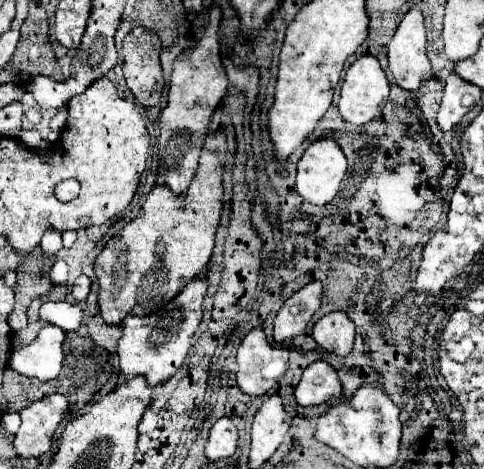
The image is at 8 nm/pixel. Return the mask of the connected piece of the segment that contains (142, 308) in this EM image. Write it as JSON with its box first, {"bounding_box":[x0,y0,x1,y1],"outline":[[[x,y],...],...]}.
{"bounding_box":[95,133,225,325],"outline":[[[209,133],[201,151],[199,169],[187,193],[177,197],[165,185],[155,185],[153,191],[147,195],[139,215],[133,221],[129,221],[115,237],[109,239],[109,243],[95,261],[95,275],[99,279],[99,313],[107,325],[119,325],[127,315],[147,317],[155,313],[157,309],[167,305],[167,301],[171,301],[183,287],[187,287],[187,283],[191,283],[193,277],[205,273],[211,249],[215,245],[215,231],[219,227],[223,207],[221,175],[225,165],[225,151],[225,133]]]}

